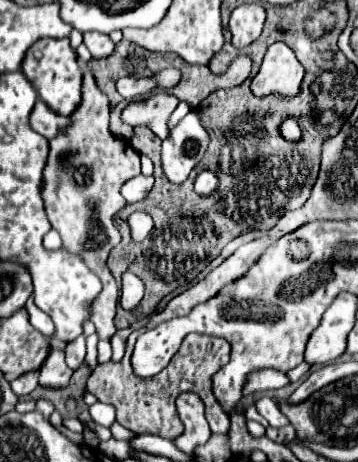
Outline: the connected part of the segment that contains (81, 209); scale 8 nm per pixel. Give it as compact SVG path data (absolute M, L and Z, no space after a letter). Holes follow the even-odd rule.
M84 68L84 88L80 106L72 113L71 118L72 126L50 140L50 156L42 174L42 200L52 228L58 230L62 236L64 248L78 252L88 264L88 268L104 282L100 298L92 304L90 320L96 326L98 338L110 340L116 334L114 316L118 302L118 286L106 266L106 258L108 252L120 242L120 232L114 226L112 218L126 206L126 200L120 194L122 184L141 173L140 154L130 146L128 140L116 138L110 132L110 100L98 90L94 76L88 68ZM76 142L78 146L82 144L82 148L76 148Z

